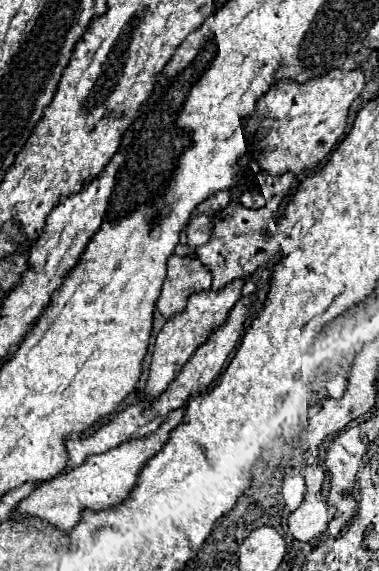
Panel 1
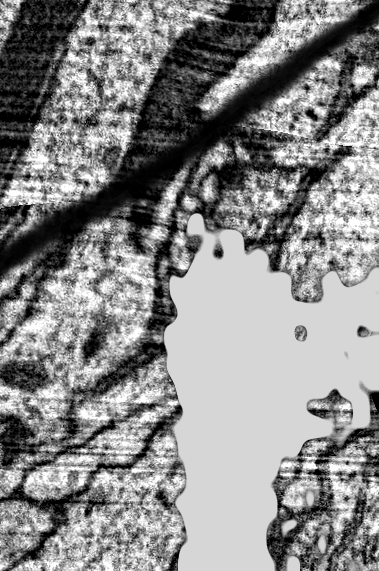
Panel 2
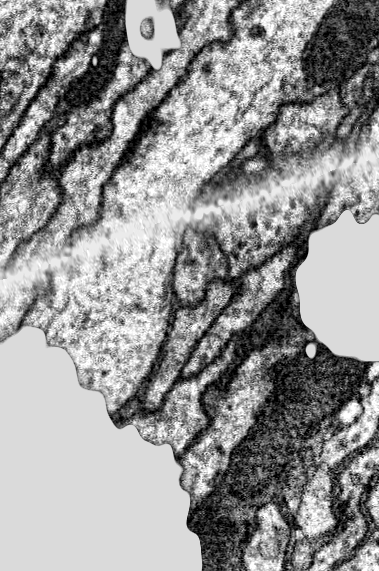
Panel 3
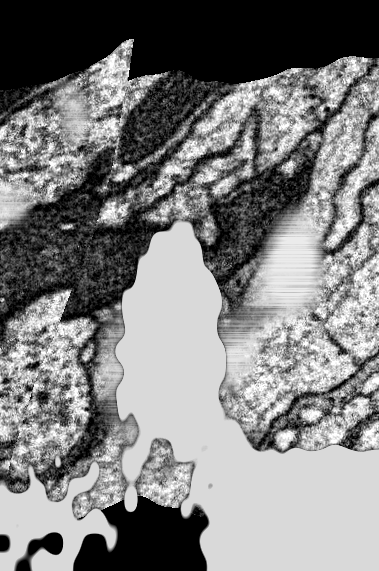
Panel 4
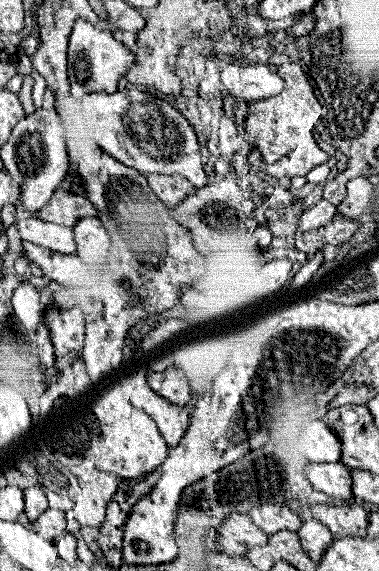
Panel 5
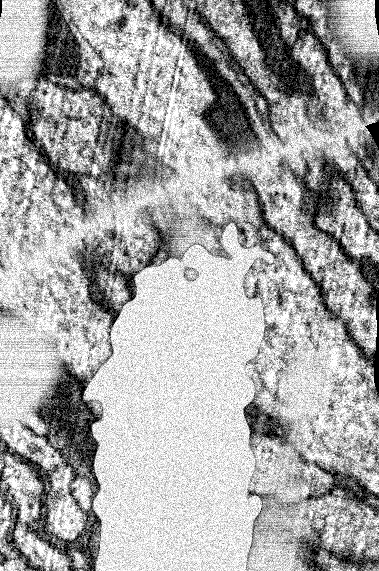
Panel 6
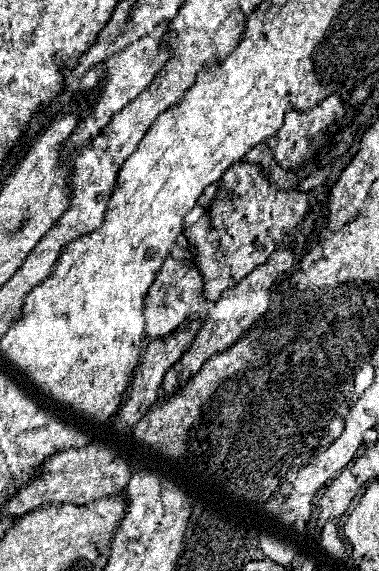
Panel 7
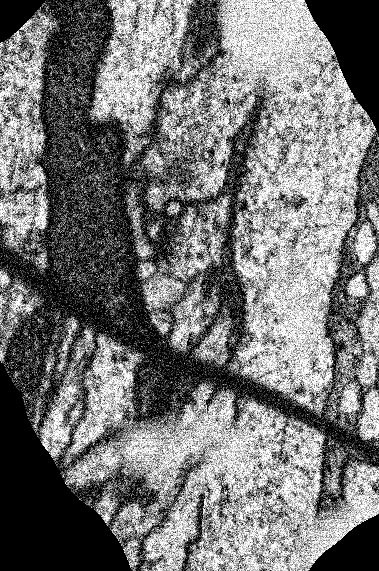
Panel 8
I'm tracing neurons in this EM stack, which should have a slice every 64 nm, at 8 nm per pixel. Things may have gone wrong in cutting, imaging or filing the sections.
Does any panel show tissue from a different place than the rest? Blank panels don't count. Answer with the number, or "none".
5

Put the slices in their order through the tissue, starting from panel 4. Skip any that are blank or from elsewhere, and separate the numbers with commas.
4, 8, 2, 1, 6, 3, 7

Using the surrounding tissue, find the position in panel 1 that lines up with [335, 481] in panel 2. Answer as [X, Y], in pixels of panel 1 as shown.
[331, 469]

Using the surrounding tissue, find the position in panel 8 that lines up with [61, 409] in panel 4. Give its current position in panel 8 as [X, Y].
[209, 163]

